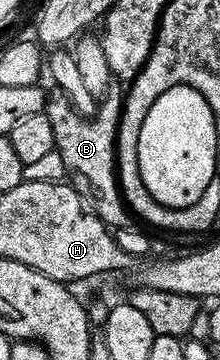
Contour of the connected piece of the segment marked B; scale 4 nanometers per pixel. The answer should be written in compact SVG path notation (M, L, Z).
M112 80L98 103L99 110L95 117L83 118L72 107L63 91L56 88L47 95L46 113L50 116L50 124L54 124L55 149L62 156L70 184L108 227L127 227L130 211L121 194L120 183L117 181L117 163L114 161L117 157L117 135L122 117L121 83Z

